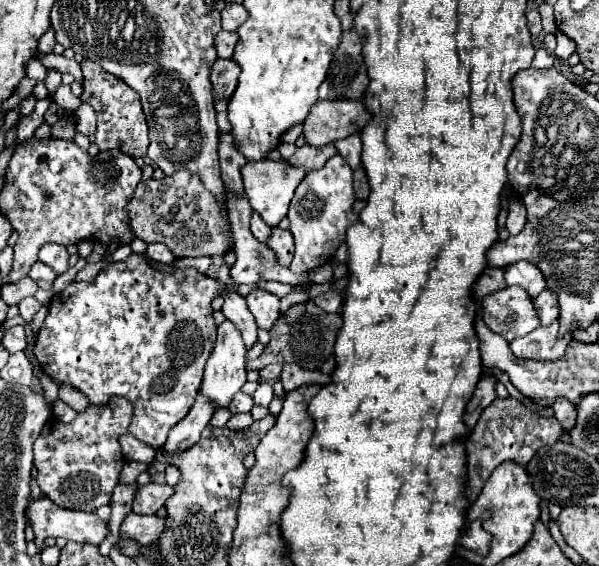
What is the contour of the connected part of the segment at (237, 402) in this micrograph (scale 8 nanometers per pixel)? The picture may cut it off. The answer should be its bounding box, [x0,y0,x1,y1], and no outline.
[229,391,253,413]

